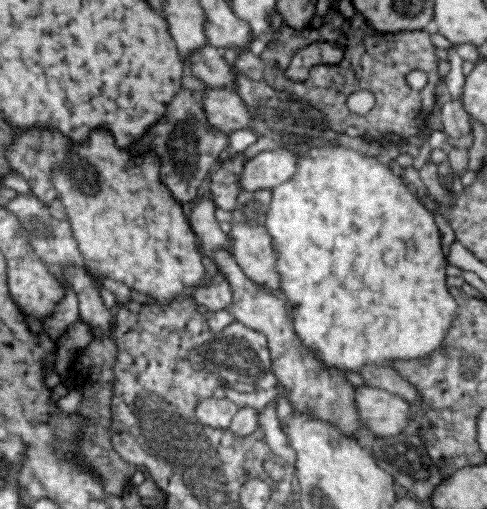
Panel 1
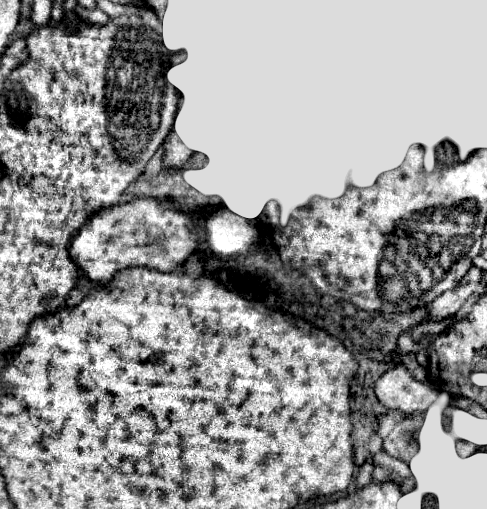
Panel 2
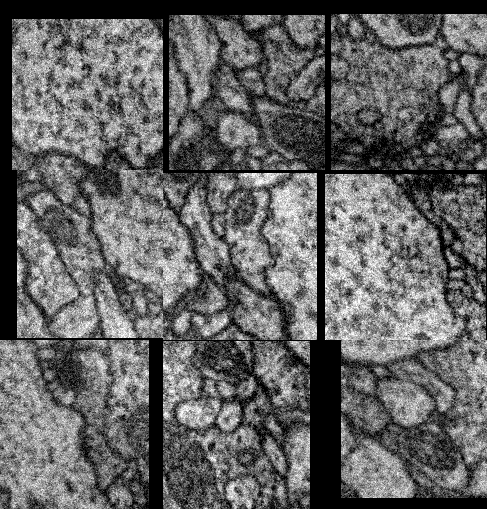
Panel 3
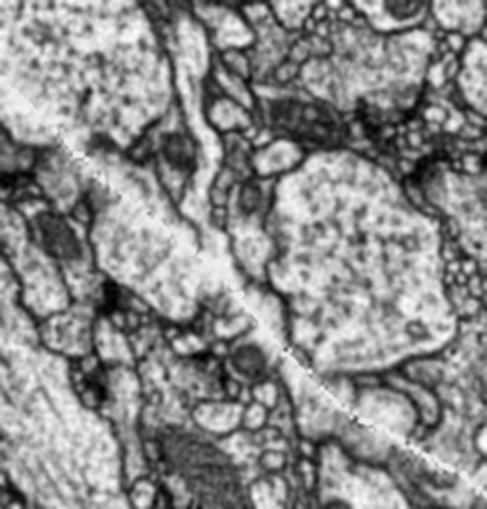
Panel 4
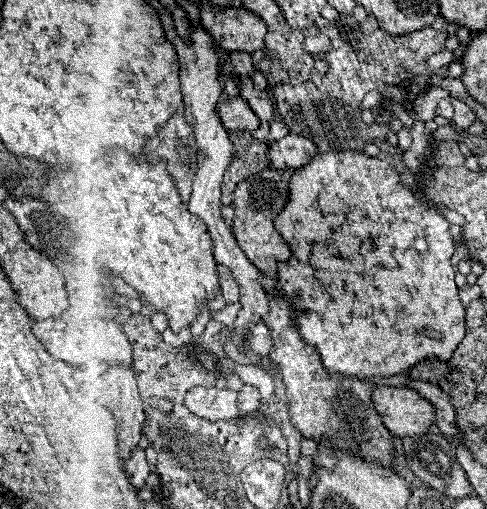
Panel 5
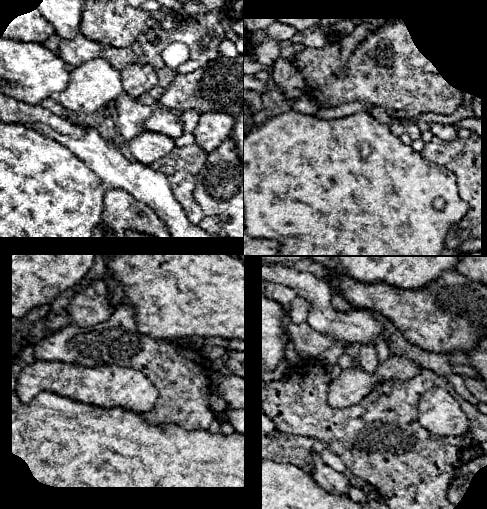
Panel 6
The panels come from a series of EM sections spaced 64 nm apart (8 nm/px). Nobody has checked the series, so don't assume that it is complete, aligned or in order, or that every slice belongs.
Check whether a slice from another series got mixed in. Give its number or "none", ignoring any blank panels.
2

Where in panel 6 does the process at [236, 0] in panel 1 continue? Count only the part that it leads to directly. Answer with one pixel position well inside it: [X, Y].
[64, 11]

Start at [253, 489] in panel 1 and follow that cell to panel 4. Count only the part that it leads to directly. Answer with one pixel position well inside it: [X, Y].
[269, 495]

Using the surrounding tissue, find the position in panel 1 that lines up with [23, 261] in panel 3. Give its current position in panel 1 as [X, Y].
[6, 263]

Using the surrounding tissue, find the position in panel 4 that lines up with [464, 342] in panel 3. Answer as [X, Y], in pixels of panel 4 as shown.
[441, 347]

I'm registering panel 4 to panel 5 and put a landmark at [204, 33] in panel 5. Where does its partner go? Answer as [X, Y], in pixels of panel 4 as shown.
[197, 34]

